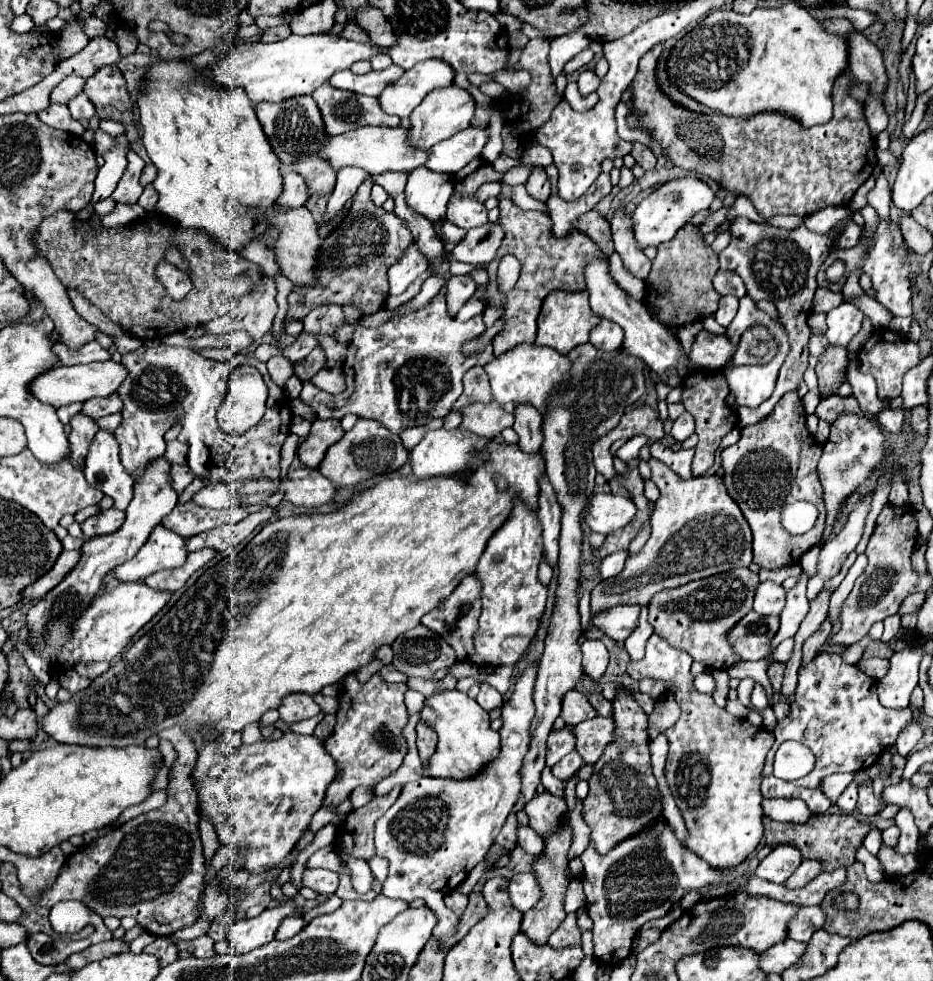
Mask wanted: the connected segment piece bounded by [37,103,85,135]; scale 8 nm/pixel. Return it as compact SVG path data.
M51 103L47 109L39 111L37 117L45 125L51 125L55 129L61 129L61 131L67 131L67 133L73 133L73 135L81 135L85 131L85 127L71 117L67 105L61 105L61 103Z

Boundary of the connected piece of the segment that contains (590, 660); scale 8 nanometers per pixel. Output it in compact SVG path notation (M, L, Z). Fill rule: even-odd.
M585 639L581 643L581 653L583 653L583 669L589 677L593 679L601 679L605 669L607 669L607 663L609 663L609 653L605 649L605 645L601 641L593 641L593 639ZM601 653L601 671L597 667L597 655Z

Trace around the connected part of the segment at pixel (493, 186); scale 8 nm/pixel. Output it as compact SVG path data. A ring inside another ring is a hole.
M490 182L485 183L479 191L477 191L477 199L479 201L485 201L485 199L491 197L497 197L501 193L501 183L500 182Z

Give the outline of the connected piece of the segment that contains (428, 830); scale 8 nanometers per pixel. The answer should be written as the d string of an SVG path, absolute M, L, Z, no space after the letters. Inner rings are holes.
M535 665L515 685L509 701L503 703L501 727L501 757L487 765L487 771L469 781L445 781L421 777L407 783L393 807L377 821L375 855L389 861L389 875L383 883L383 895L411 903L421 897L437 917L433 937L447 941L457 929L459 917L445 907L443 897L465 881L469 871L485 859L491 843L499 835L509 809L517 801L521 789L521 761L529 747L529 725L535 713L533 685Z

